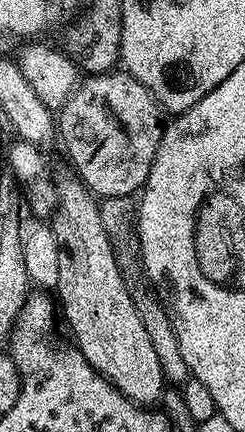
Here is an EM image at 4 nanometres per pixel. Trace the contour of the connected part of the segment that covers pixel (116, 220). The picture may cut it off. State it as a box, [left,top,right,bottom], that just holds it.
[99,195,189,385]

